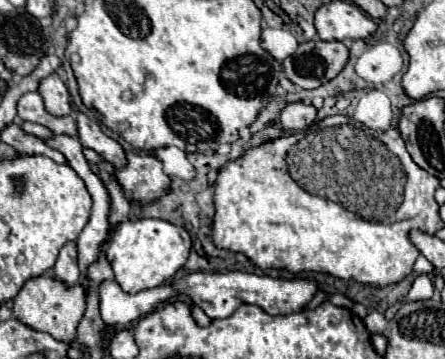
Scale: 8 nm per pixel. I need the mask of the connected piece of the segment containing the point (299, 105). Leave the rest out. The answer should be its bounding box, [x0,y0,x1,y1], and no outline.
[279,101,317,131]

